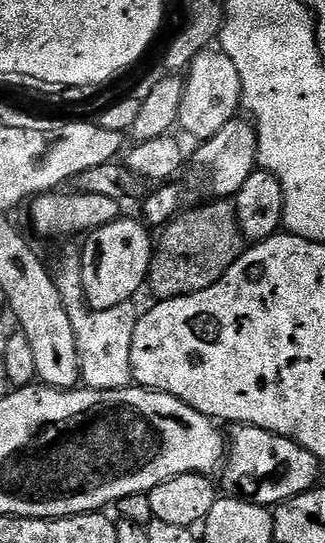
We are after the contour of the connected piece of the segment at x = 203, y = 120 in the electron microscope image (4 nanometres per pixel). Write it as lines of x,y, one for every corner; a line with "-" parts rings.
211,47
196,55
196,59
190,65
184,77
184,95
180,99
180,115
178,125
190,137
195,137
195,142
201,143
212,139
216,131
222,130
233,117
239,116
242,109
242,84
240,83
240,71
236,71
236,63
228,59
221,48

